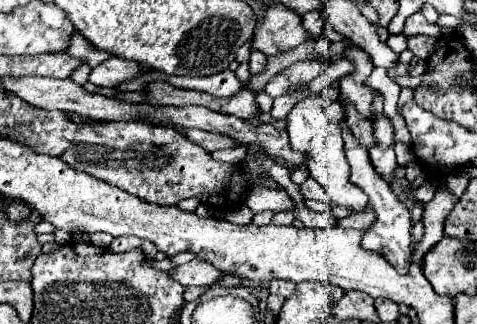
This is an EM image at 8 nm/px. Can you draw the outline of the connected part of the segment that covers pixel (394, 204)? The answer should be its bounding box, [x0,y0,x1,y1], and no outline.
[342,120,412,274]

